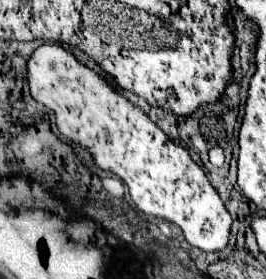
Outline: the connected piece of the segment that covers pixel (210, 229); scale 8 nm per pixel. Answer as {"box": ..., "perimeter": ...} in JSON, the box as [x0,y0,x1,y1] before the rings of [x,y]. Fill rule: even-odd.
{"box":[27,44,231,252],"perimeter":[[[43,44],[27,62],[27,82],[31,96],[55,114],[61,136],[85,148],[97,168],[117,174],[129,186],[129,194],[141,212],[177,224],[195,248],[217,252],[227,246],[231,216],[201,166],[193,162],[183,146],[173,144],[139,108],[111,88],[105,78],[79,64],[61,46]]]}

